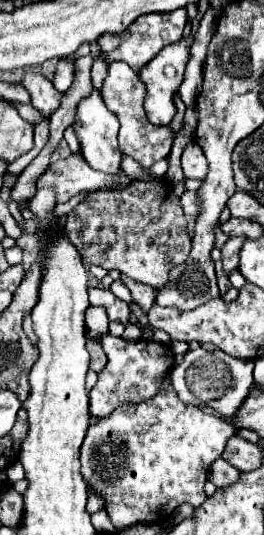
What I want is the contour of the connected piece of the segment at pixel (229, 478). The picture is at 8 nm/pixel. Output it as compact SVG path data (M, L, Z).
M224 459L214 461L212 467L210 467L210 471L208 471L208 479L210 479L214 485L218 485L218 487L234 483L234 481L238 479L238 475L240 475L240 473L238 473L230 463L226 463Z

